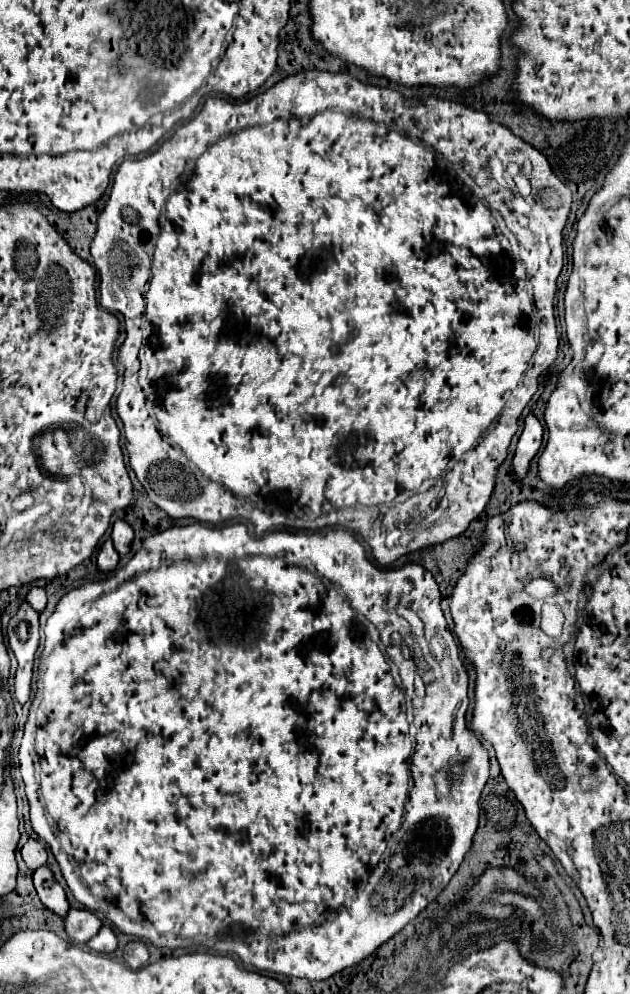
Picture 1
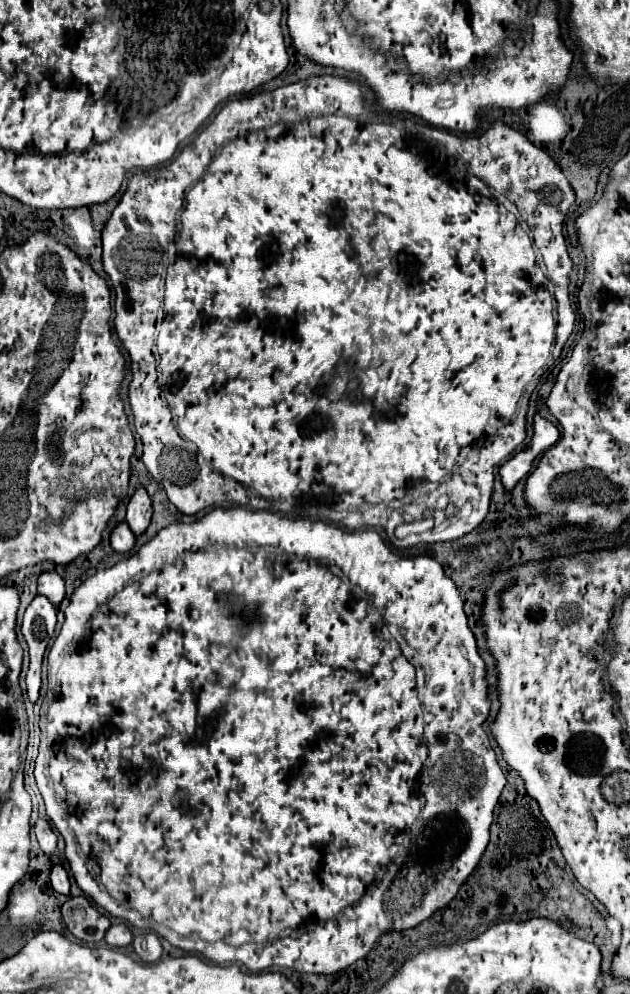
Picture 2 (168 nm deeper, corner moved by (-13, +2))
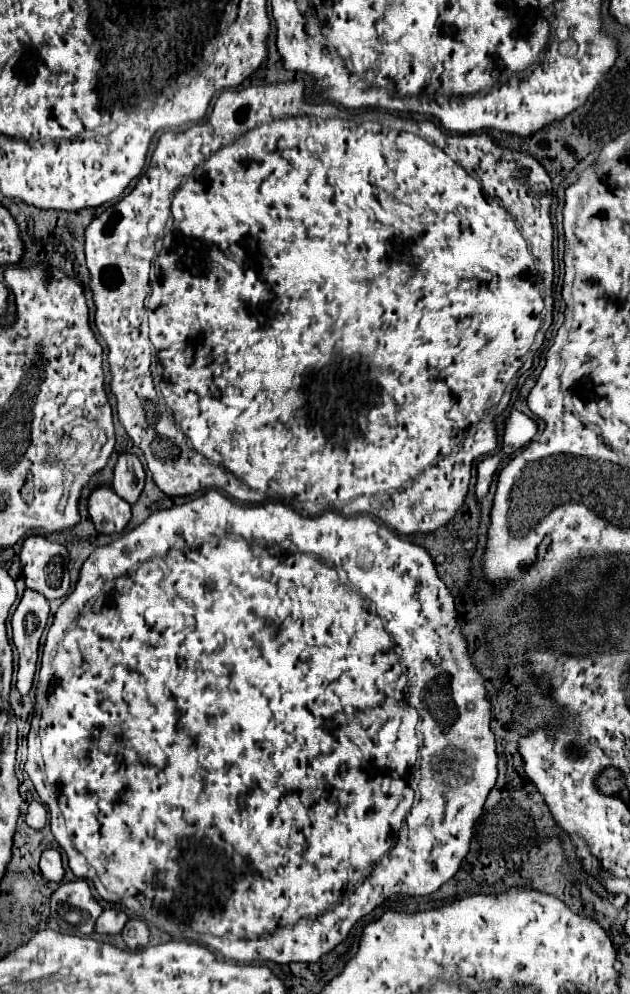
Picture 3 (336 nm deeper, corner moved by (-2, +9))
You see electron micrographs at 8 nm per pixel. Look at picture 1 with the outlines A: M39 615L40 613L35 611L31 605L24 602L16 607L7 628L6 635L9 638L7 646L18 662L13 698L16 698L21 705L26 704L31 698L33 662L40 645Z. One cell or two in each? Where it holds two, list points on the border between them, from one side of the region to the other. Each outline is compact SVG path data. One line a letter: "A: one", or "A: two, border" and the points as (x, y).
A: one

